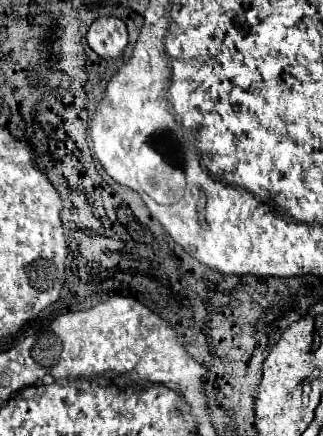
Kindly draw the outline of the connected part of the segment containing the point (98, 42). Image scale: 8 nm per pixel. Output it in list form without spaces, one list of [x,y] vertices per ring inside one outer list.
[[[100,17],[88,29],[88,45],[104,59],[118,59],[128,43],[126,25],[118,17]]]

